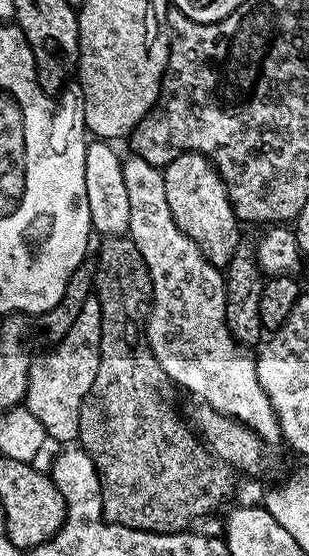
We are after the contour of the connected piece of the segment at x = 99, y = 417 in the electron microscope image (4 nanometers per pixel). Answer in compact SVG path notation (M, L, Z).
M127 235L108 237L102 243L104 245L99 249L99 258L94 258L93 261L95 267L93 295L101 303L99 366L97 367L97 375L93 378L93 387L89 387L89 395L85 395L85 399L81 403L81 423L79 424L77 441L91 456L99 472L99 482L103 484L103 516L106 520L110 521L112 525L124 525L130 529L146 529L148 533L177 533L194 526L195 521L201 520L203 516L214 514L219 509L218 505L234 491L237 473L227 462L211 454L210 449L193 432L192 426L188 422L186 425L179 418L178 411L171 406L171 397L167 394L169 382L165 371L161 367L161 363L157 363L157 359L152 355L146 340L141 336L140 322L144 320L151 300L151 280L149 279L149 271L145 267L145 259L141 259L141 251L137 251L137 247Z

